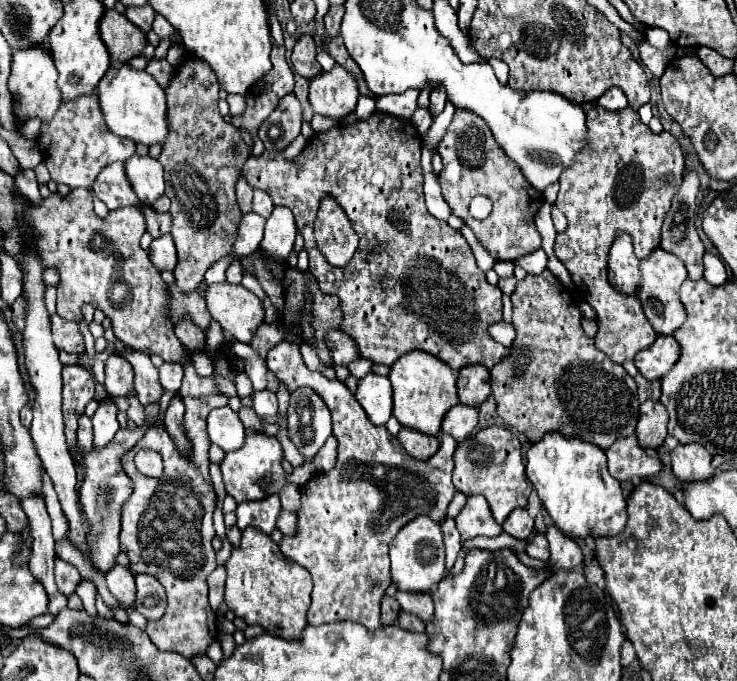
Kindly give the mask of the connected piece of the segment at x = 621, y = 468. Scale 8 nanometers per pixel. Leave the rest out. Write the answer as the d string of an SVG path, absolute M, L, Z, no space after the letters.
M636 436L616 440L608 450L608 470L620 482L654 478L662 472L662 460L638 446Z

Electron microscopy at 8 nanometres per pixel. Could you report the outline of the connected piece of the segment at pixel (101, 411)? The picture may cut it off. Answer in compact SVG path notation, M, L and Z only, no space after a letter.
M112 398L108 400L102 400L96 414L92 416L92 422L94 422L94 440L96 440L96 448L102 448L106 446L114 434L118 432L118 406Z

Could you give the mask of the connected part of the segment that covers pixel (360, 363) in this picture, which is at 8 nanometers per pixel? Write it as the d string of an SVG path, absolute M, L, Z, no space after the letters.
M358 358L356 362L352 362L352 364L348 366L348 370L352 372L352 376L356 376L356 378L366 376L368 372L372 372L372 368L374 368L374 362L370 362L370 360L366 360L366 358Z

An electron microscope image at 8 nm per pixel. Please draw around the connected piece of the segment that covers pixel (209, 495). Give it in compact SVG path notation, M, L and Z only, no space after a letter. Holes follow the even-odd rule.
M216 394L206 398L184 398L184 404L184 428L190 442L188 454L182 454L174 438L164 434L164 426L150 426L136 446L122 458L122 466L134 482L134 492L122 512L122 550L128 554L130 570L134 574L152 574L166 588L168 610L160 620L148 622L146 634L160 650L194 658L198 654L206 654L218 634L216 614L210 608L206 584L206 578L216 568L216 552L210 544L214 536L212 514L216 508L216 492L210 478L210 438L206 432L206 418L214 408L226 406L228 396ZM140 448L150 448L162 454L162 478L148 478L136 470L134 454Z

